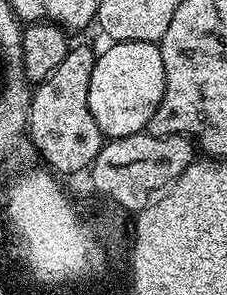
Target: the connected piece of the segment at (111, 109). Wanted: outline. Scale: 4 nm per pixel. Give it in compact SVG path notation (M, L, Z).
M113 42L97 54L94 73L90 73L90 113L98 121L98 129L108 139L139 135L147 128L154 109L162 101L164 66L162 53L155 43Z

